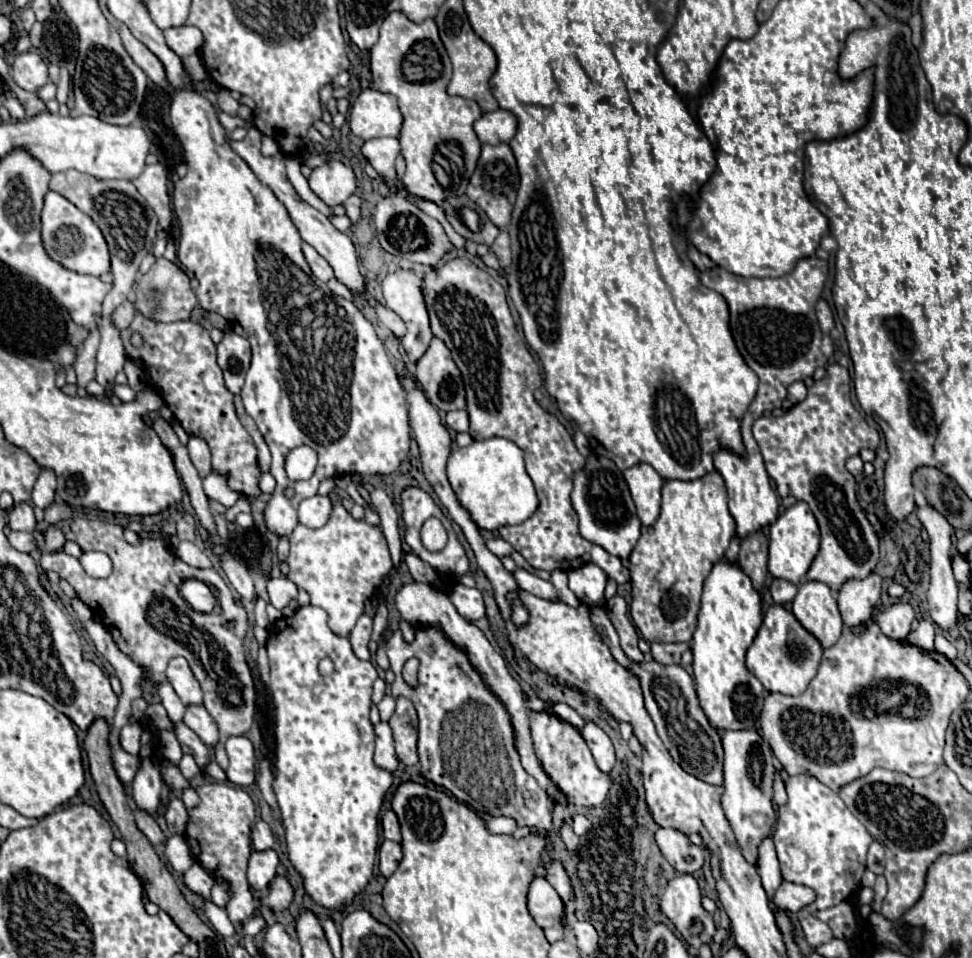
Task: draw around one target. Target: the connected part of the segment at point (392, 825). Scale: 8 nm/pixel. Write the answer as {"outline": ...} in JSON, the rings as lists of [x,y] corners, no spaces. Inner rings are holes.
{"outline":[[[386,810],[386,812],[384,812],[384,816],[382,816],[382,828],[384,828],[384,838],[386,838],[386,840],[402,842],[400,824],[398,824],[398,818],[396,818],[394,810]]]}

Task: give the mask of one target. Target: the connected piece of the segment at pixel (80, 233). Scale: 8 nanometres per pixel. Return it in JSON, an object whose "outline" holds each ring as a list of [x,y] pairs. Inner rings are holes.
{"outline":[[[48,192],[44,198],[44,210],[42,210],[42,240],[46,252],[66,266],[68,270],[74,270],[78,274],[92,274],[100,276],[104,272],[110,272],[110,254],[108,244],[96,226],[96,222],[86,216],[82,210],[78,210],[72,202],[68,202],[58,192]]]}

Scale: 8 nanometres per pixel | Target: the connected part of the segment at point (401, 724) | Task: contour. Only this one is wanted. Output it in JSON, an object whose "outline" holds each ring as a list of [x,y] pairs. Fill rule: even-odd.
{"outline":[[[396,698],[396,710],[390,718],[390,728],[394,732],[394,748],[400,762],[406,766],[418,764],[416,738],[418,738],[418,716],[416,708],[406,698]]]}

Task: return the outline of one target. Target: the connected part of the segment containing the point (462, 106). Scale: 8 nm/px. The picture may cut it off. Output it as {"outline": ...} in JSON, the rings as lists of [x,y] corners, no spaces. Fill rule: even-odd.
{"outline":[[[390,12],[386,16],[384,24],[380,26],[380,40],[370,50],[370,72],[372,86],[382,92],[394,94],[398,98],[398,106],[404,116],[398,140],[402,146],[402,156],[406,160],[406,174],[404,174],[406,190],[410,194],[428,198],[436,204],[442,204],[450,196],[466,194],[466,184],[468,184],[470,176],[474,174],[474,168],[476,168],[476,162],[480,156],[480,140],[478,140],[472,124],[482,116],[482,110],[474,100],[448,96],[446,88],[452,78],[452,66],[450,66],[448,54],[444,50],[444,44],[438,36],[436,22],[424,20],[422,24],[414,24],[402,12]],[[436,158],[440,158],[440,168],[444,170],[444,176],[448,180],[452,178],[452,188],[450,188],[450,182],[448,182],[448,186],[438,182],[438,174],[434,170]]]}

